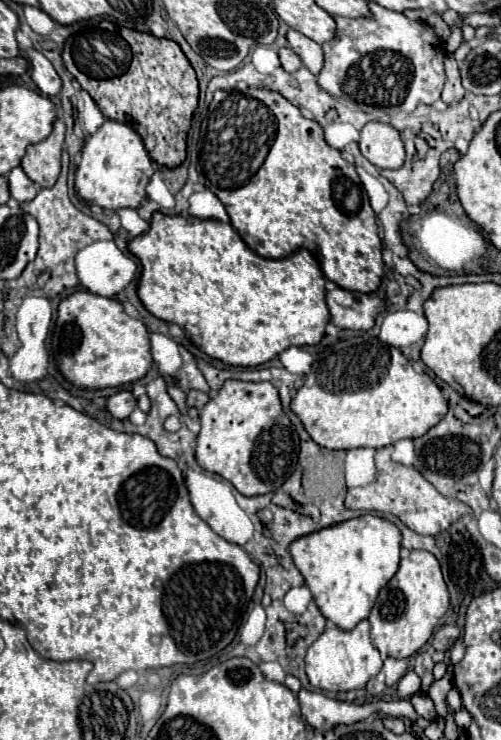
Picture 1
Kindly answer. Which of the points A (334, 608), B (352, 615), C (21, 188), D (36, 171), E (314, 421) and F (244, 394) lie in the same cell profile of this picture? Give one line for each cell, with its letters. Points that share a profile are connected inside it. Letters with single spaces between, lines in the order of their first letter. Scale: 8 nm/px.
A B
C
D
E
F

